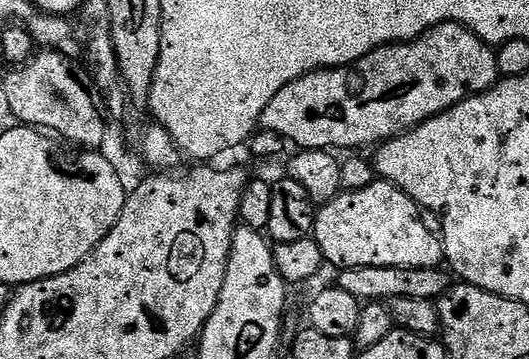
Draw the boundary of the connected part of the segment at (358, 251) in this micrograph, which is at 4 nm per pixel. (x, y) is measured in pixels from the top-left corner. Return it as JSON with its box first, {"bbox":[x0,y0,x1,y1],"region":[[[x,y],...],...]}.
{"bbox":[314,179,444,270],"region":[[[375,179],[368,187],[343,191],[317,210],[314,219],[314,242],[320,247],[323,258],[339,270],[356,267],[388,267],[396,265],[404,269],[432,269],[441,266],[444,250],[439,234],[426,226],[423,210],[403,189],[391,181]]]}

